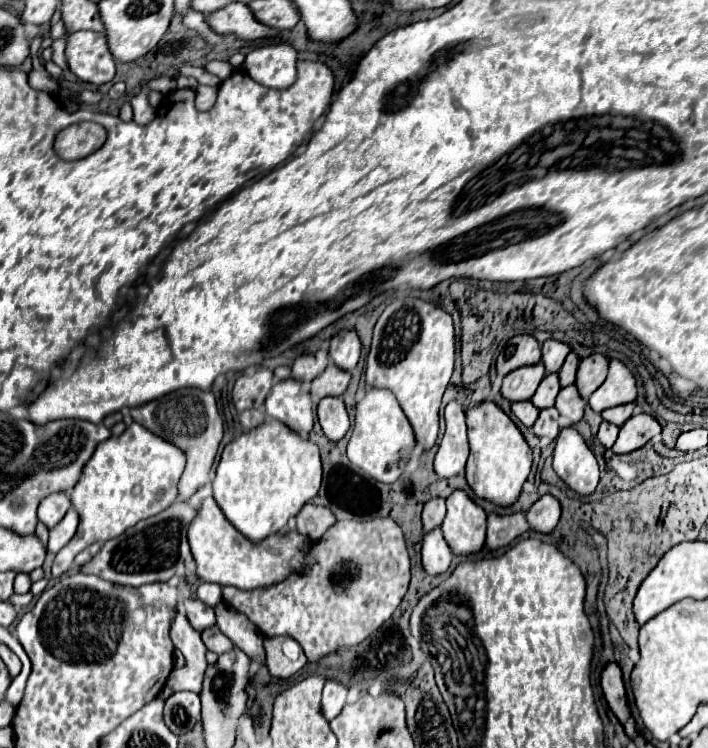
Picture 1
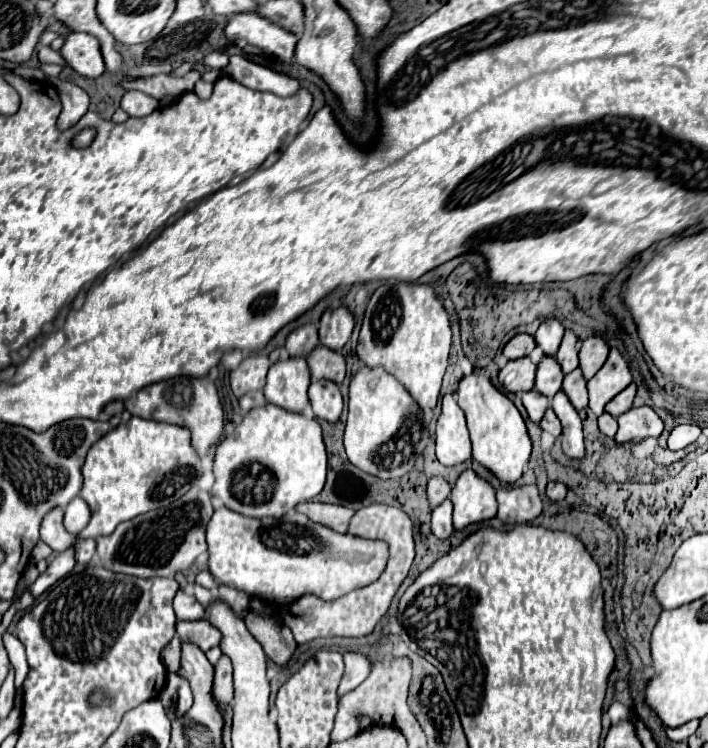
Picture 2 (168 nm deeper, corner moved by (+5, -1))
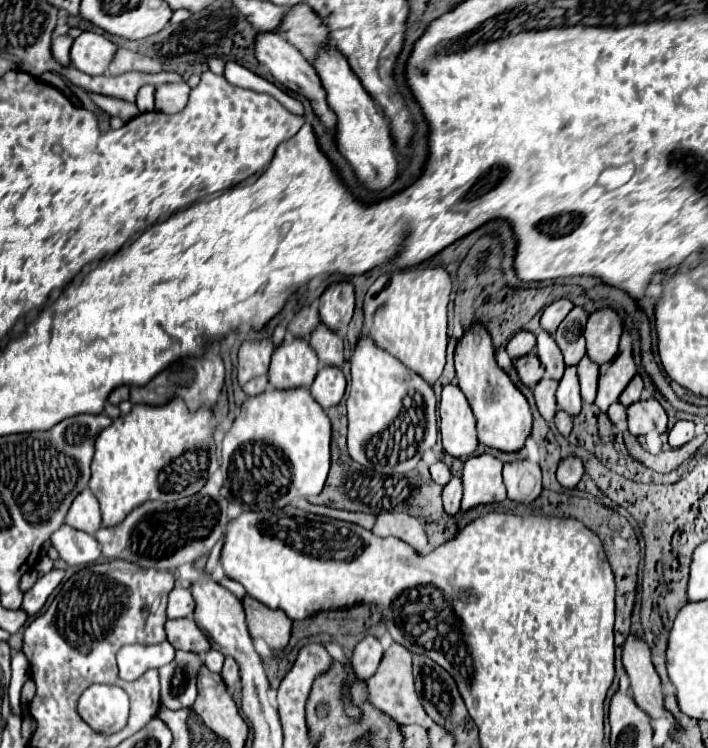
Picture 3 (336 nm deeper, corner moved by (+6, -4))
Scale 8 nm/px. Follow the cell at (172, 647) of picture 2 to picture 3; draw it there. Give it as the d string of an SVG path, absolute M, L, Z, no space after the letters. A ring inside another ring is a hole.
M161 642L157 646L141 646L131 644L121 648L117 654L119 676L123 680L135 680L149 668L161 668L175 658L175 648L169 642Z

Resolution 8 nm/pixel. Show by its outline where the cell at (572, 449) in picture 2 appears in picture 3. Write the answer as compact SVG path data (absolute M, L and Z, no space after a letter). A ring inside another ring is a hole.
M575 366L565 370L565 376L559 382L559 388L557 388L555 398L557 398L559 410L567 412L569 416L575 418L581 412L581 396L579 396L579 388L577 388Z

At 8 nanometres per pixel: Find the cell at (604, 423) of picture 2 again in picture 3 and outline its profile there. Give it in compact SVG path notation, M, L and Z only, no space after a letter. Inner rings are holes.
M615 402L615 404L611 404L611 406L609 406L607 416L609 416L611 424L619 426L619 424L625 420L625 408L621 408L621 404L619 404L619 402Z

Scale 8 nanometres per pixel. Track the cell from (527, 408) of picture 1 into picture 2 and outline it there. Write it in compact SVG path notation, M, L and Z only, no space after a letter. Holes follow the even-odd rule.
M528 391L522 395L522 403L524 403L530 419L540 423L540 419L544 417L544 413L548 409L548 397L542 397L538 391Z

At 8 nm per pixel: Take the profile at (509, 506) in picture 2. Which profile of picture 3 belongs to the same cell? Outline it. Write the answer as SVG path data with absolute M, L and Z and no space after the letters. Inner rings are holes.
M513 462L503 466L503 482L507 498L529 504L541 494L541 470L531 462Z

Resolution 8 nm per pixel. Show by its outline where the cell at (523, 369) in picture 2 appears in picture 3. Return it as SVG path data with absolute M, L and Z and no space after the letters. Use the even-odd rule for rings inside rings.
M535 354L521 356L515 362L515 370L517 370L517 378L523 386L535 386L543 378L543 368L541 368L541 362L537 360Z

